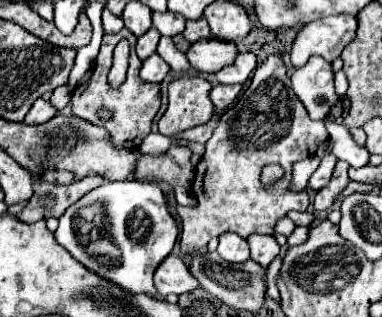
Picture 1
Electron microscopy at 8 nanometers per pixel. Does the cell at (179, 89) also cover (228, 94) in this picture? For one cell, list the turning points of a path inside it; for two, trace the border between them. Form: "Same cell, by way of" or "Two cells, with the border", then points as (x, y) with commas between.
Two cells, with the border (213, 85), (212, 89), (210, 90), (209, 97), (211, 98), (212, 104), (214, 105), (216, 115)

